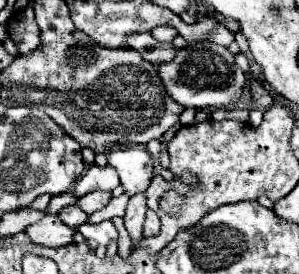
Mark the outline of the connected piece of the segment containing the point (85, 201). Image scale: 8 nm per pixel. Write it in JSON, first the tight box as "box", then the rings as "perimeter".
{"box":[76,192,112,214],"perimeter":[[[90,192],[90,194],[86,194],[86,196],[82,196],[78,202],[76,202],[76,206],[80,208],[80,210],[84,210],[86,214],[92,214],[92,212],[96,212],[96,210],[102,210],[106,204],[108,204],[108,200],[112,198],[112,194],[110,192]]]}

